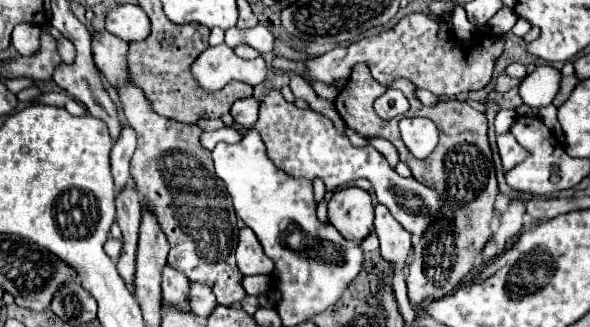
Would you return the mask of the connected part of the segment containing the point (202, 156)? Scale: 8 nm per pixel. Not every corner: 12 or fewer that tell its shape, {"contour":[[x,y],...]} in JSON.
{"contour":[[129,44],[91,46],[137,132],[131,176],[169,266],[219,304],[247,294],[239,232],[203,130],[129,80]]}

